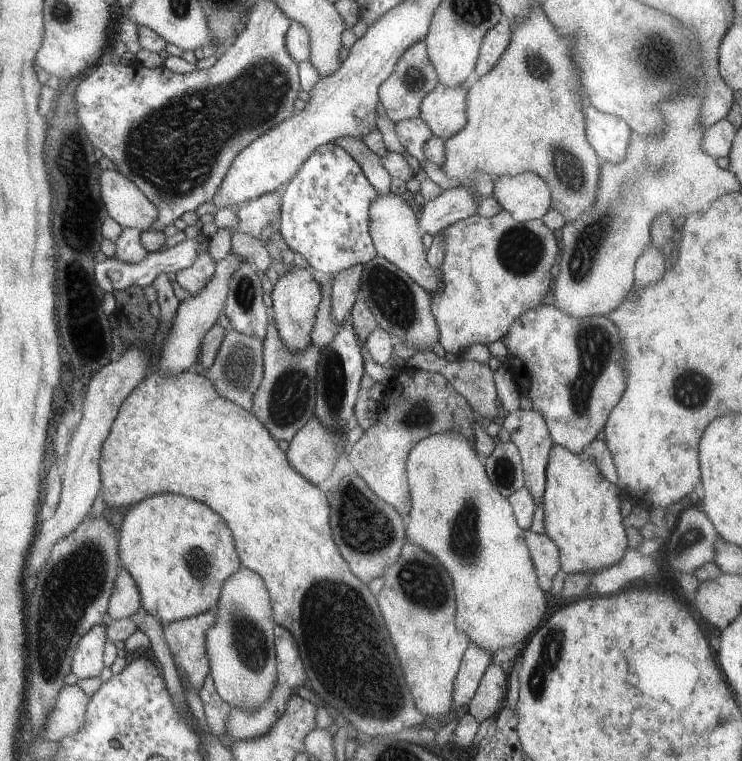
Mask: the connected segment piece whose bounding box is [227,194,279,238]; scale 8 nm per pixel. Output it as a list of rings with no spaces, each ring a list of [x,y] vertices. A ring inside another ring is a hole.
[[[262,194],[261,198],[251,199],[237,207],[237,226],[227,228],[229,234],[240,232],[249,234],[253,238],[258,238],[261,230],[269,224],[271,212],[277,210],[279,206],[273,202],[273,194]]]

